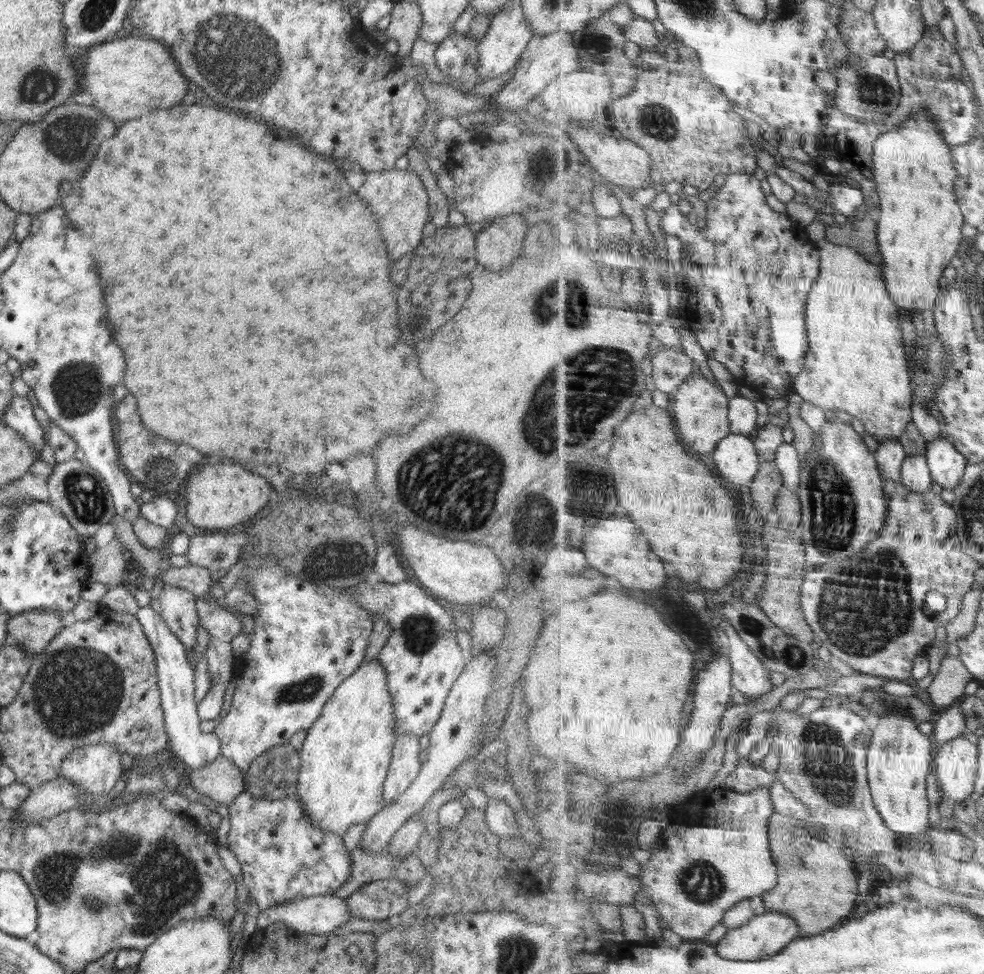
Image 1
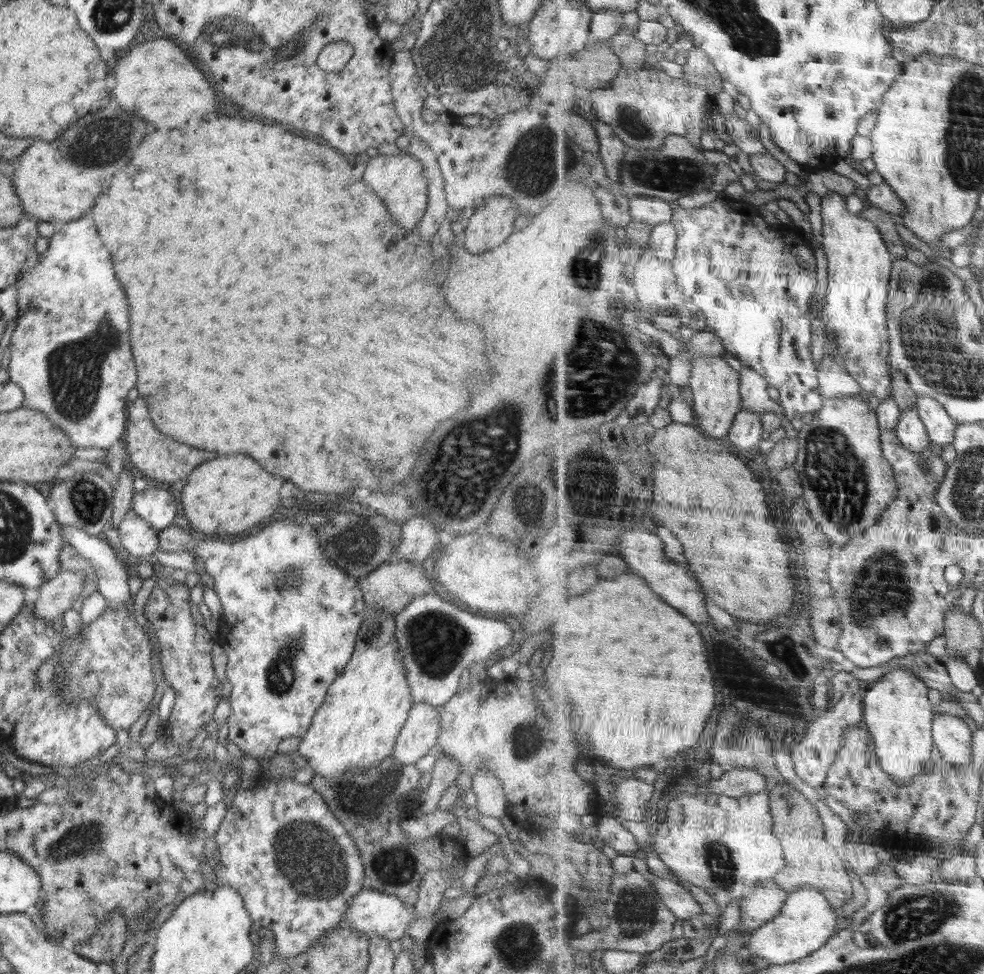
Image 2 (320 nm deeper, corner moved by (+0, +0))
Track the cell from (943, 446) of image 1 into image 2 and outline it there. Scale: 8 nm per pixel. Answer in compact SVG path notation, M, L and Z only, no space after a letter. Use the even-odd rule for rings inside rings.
M920 395L918 408L922 420L928 427L931 439L940 446L954 444L957 435L958 422L930 395Z

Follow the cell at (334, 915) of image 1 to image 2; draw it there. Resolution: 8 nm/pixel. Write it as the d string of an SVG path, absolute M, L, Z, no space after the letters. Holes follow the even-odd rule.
M363 889L354 897L354 900L346 909L344 925L347 928L364 933L368 938L378 935L388 939L390 942L399 940L407 934L409 924L413 921L413 917L411 908L407 904L404 904L400 900L400 897L372 889Z

